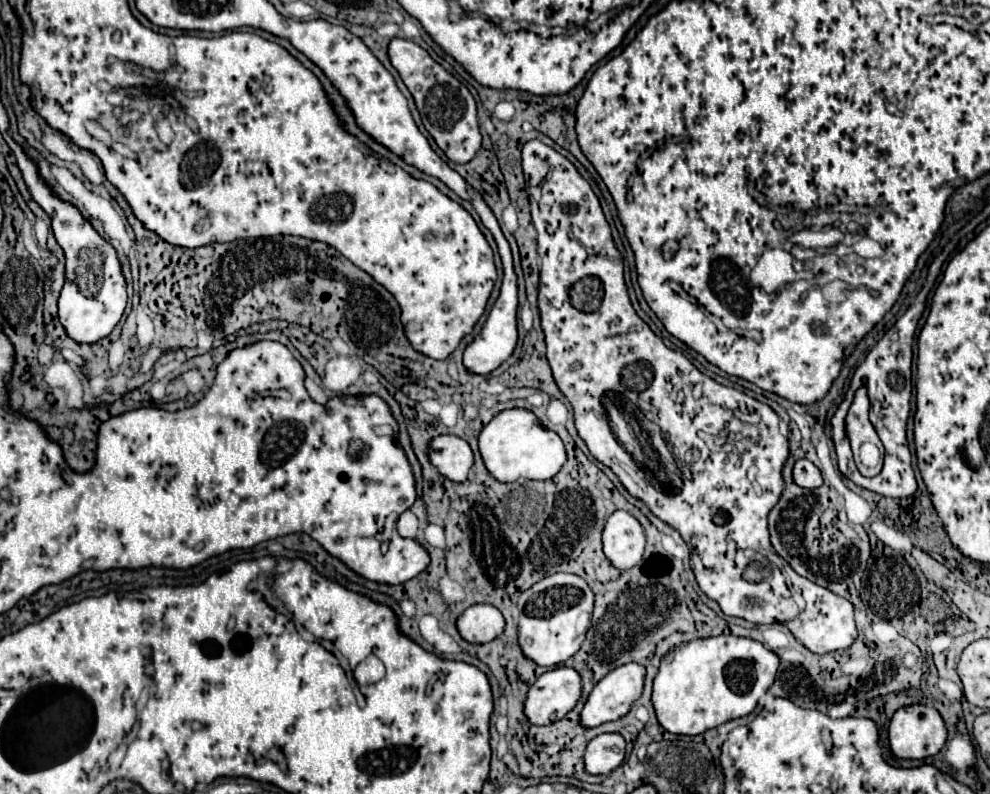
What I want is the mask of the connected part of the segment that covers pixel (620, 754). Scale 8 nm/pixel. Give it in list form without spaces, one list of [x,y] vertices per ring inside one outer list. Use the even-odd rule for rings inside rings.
[[[604,733],[594,737],[584,753],[584,767],[590,775],[608,775],[624,761],[624,737],[620,733]]]

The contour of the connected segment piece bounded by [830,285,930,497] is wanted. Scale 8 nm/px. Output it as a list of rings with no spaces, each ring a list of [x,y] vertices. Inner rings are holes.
[[[924,285],[922,291],[918,293],[916,301],[908,307],[908,311],[896,321],[896,325],[884,333],[884,337],[870,349],[870,353],[866,355],[864,363],[856,369],[850,387],[860,387],[862,377],[868,379],[868,397],[872,403],[872,425],[878,431],[882,445],[886,449],[886,457],[884,457],[884,469],[880,471],[880,475],[866,479],[866,477],[858,477],[858,469],[854,467],[854,459],[850,453],[850,443],[846,439],[846,431],[844,431],[844,417],[846,411],[850,407],[850,391],[846,395],[846,399],[838,405],[836,413],[830,419],[832,425],[832,439],[834,439],[834,447],[836,447],[836,455],[838,455],[838,469],[844,477],[848,477],[850,481],[854,481],[856,485],[880,493],[884,497],[910,497],[916,491],[916,479],[914,479],[914,471],[910,465],[910,449],[908,449],[908,441],[906,441],[906,419],[910,413],[910,395],[912,395],[912,343],[914,343],[914,333],[918,327],[918,321],[924,313],[926,307],[926,297],[930,293],[930,285]]]

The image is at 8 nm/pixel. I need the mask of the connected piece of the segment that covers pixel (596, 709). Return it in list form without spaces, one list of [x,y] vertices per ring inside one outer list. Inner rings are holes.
[[[638,663],[616,667],[594,685],[580,711],[580,725],[584,729],[592,729],[624,717],[630,711],[632,703],[640,697],[642,687],[644,667]]]

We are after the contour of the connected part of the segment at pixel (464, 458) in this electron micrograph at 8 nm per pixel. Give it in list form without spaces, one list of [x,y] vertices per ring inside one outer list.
[[[438,435],[430,441],[428,457],[432,465],[450,481],[462,483],[474,463],[470,445],[456,435]]]

